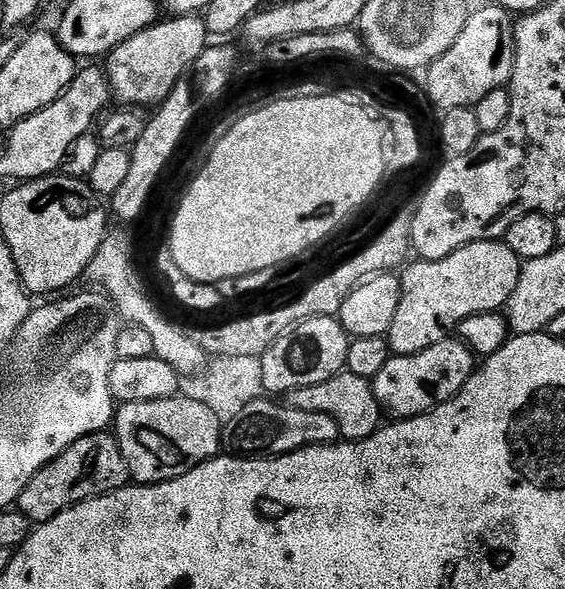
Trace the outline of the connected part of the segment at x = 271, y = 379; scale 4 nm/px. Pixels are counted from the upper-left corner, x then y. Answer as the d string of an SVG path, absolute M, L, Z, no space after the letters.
M339 317L311 318L299 322L287 330L261 358L262 384L265 391L272 396L287 396L298 388L310 388L314 384L330 380L346 367L349 341L350 335L345 332Z

